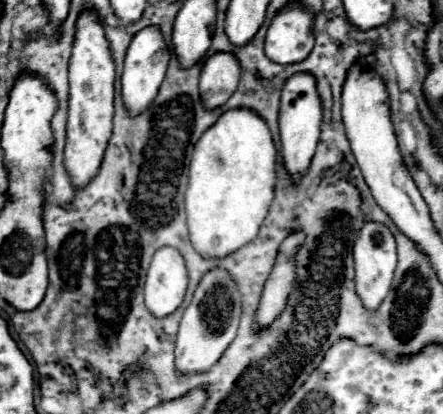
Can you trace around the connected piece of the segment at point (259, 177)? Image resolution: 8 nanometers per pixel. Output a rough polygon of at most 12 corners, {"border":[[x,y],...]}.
{"border":[[228,109],[194,147],[204,257],[256,239],[276,189],[266,121]]}

